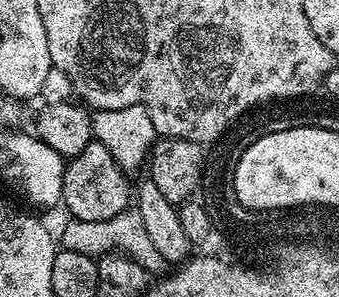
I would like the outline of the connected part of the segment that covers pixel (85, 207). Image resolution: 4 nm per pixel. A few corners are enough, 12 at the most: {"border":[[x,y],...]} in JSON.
{"border":[[90,140],[66,161],[61,193],[74,218],[131,206],[126,171]]}

